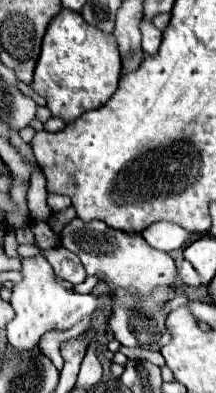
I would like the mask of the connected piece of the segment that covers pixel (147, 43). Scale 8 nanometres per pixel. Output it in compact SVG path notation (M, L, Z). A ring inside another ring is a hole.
M142 20L142 48L146 54L156 54L158 52L158 46L162 42L162 32L158 28L154 28L152 22L146 22Z

